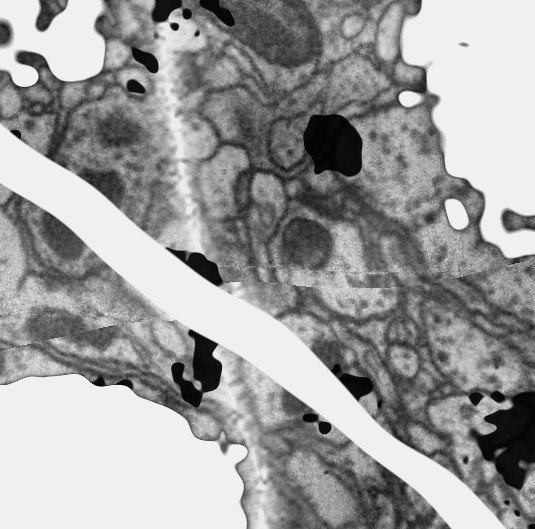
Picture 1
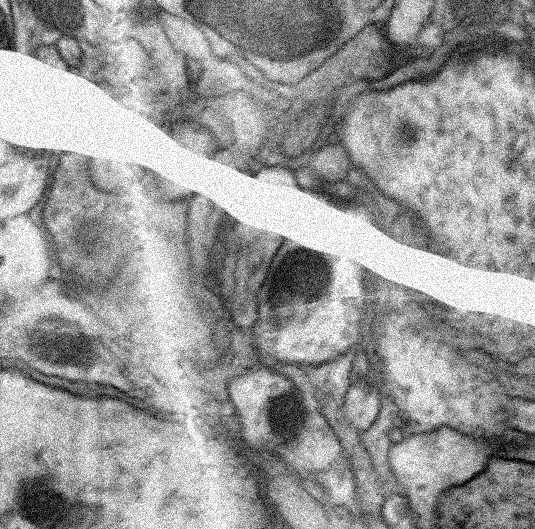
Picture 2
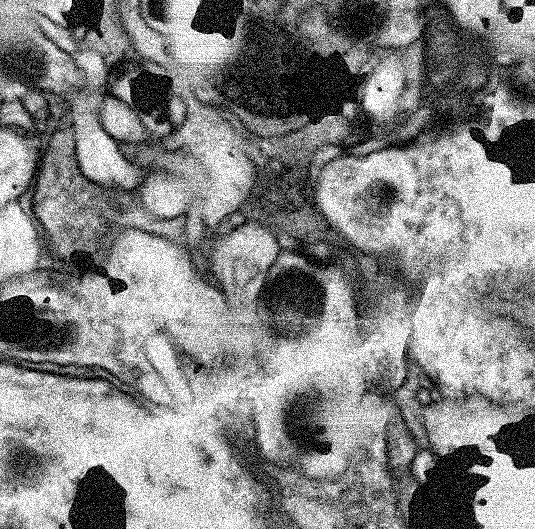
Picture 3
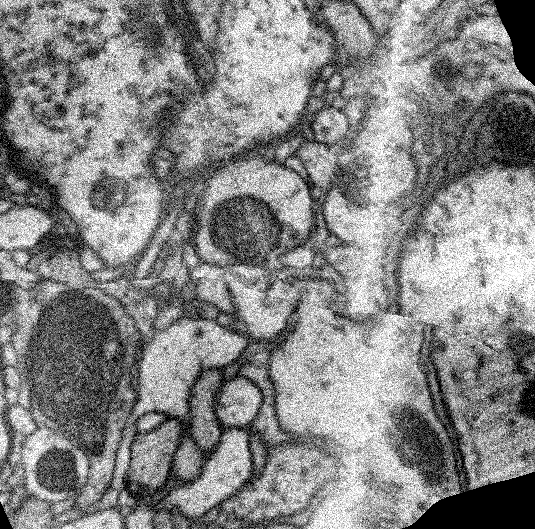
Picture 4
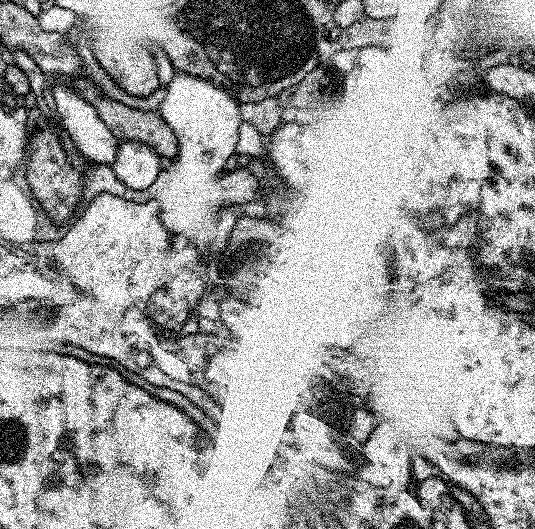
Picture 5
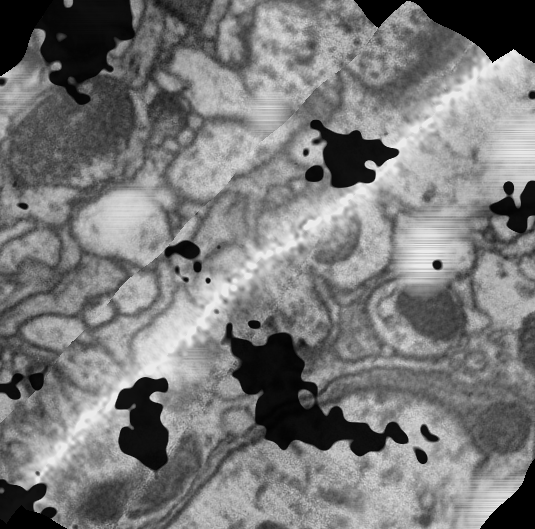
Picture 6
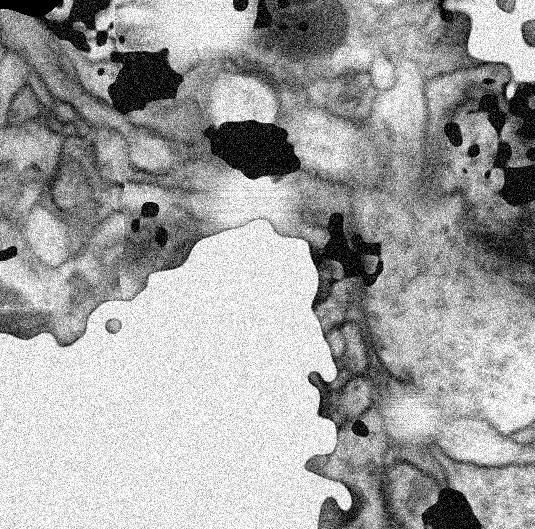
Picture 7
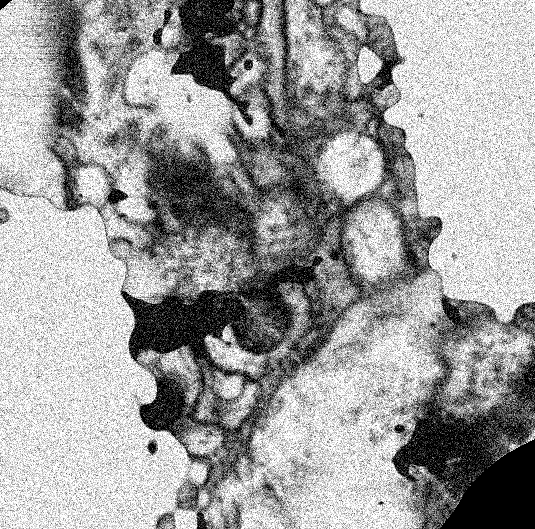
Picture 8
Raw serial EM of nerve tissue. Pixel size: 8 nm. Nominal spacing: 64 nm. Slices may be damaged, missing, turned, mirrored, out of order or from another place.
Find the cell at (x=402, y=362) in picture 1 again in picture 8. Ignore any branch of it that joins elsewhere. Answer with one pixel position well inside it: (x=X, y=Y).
(x=202, y=442)

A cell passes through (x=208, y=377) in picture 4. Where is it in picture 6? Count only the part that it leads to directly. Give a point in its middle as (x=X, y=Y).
(x=95, y=276)

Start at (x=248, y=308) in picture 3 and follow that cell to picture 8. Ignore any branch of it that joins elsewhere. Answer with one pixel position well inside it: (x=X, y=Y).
(x=239, y=177)

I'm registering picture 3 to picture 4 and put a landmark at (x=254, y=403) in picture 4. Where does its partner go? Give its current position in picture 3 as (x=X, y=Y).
(x=150, y=211)

